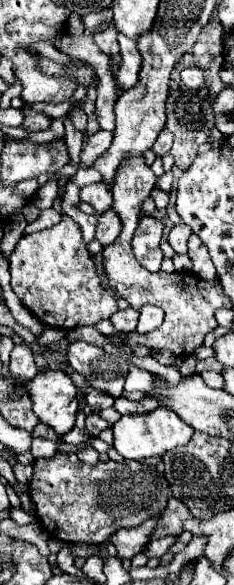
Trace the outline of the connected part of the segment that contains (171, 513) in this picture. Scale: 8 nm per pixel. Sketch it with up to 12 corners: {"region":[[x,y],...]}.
{"region":[[171,497],[153,539],[179,537],[191,519],[185,503]]}

